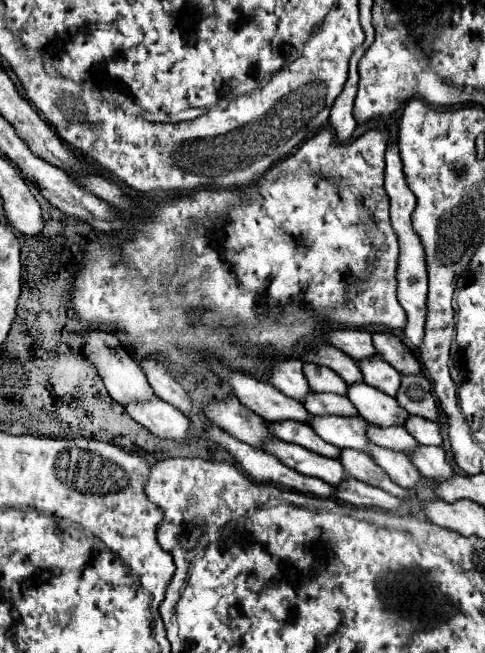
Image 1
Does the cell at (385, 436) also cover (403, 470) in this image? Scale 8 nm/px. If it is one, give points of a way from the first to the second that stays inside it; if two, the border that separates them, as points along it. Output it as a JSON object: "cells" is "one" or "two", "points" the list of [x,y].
{"cells":"two","points":[[369,442],[375,443],[376,445],[380,445],[380,447],[385,447],[388,449],[393,449],[394,451],[401,451],[409,454]]}

